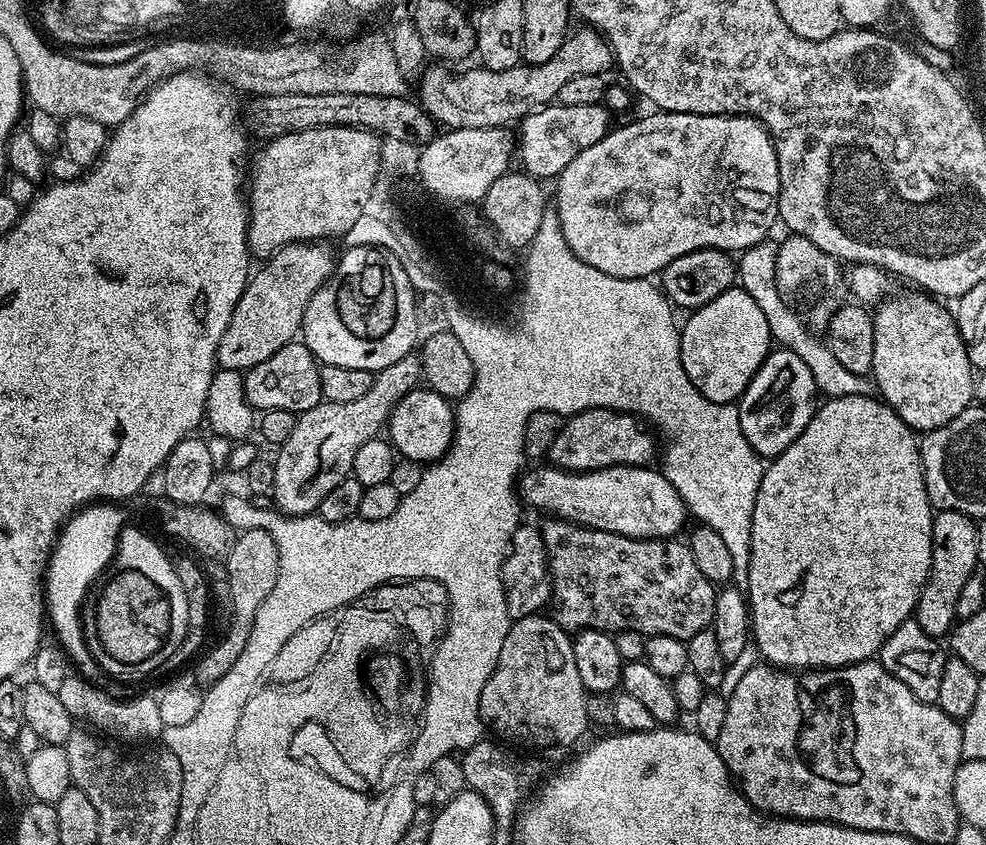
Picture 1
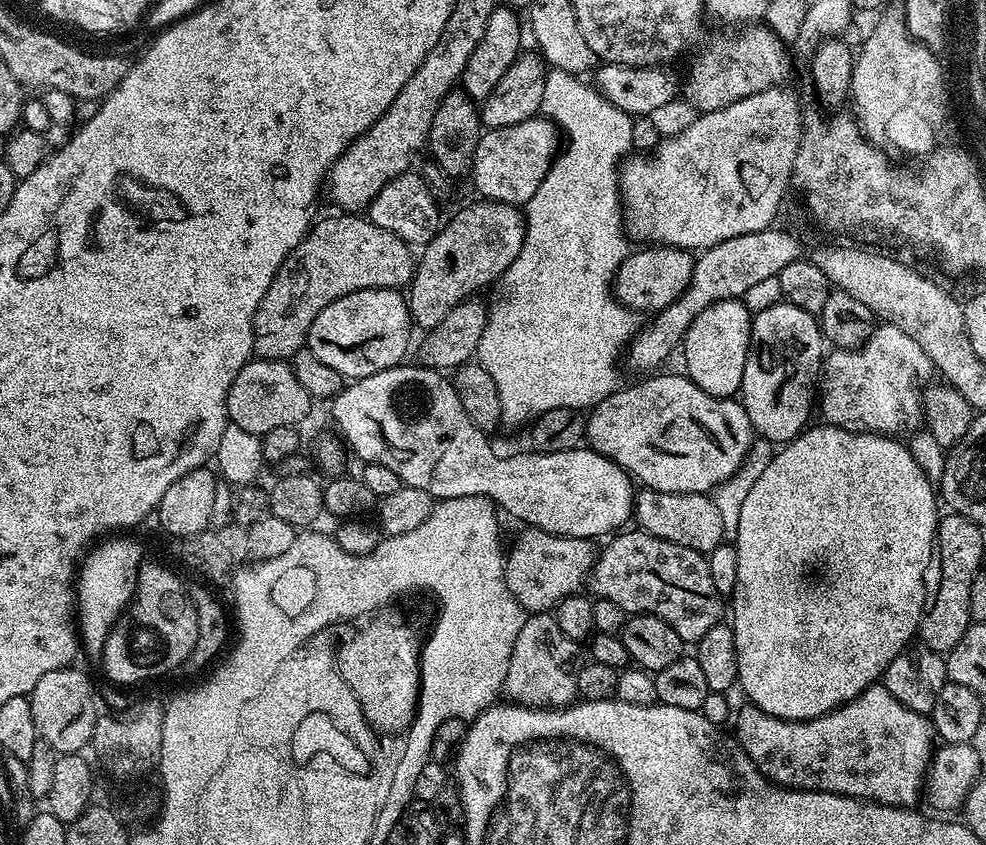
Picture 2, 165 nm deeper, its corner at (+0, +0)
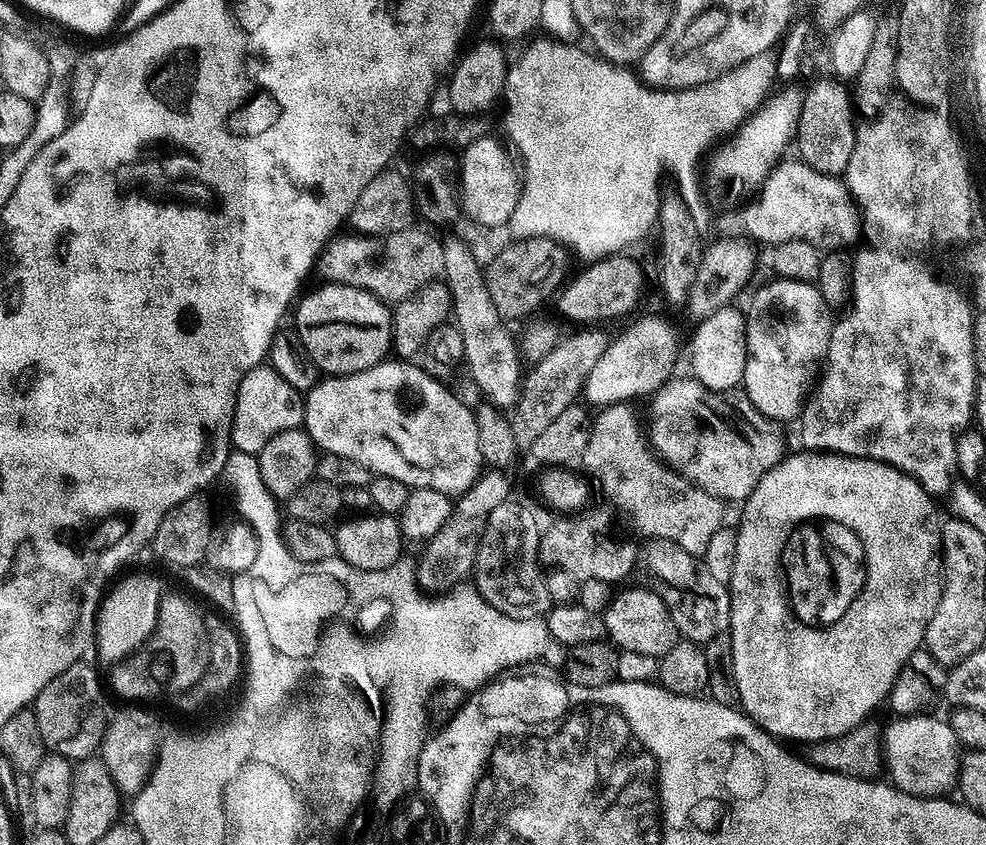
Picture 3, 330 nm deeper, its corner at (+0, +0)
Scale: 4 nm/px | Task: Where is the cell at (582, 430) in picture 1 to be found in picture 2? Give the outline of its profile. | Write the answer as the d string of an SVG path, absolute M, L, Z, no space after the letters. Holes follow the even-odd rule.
M652 374L647 378L640 378L637 384L632 384L629 388L624 386L617 387L605 400L599 400L597 404L587 413L586 423L584 425L584 435L586 437L587 447L594 449L598 454L602 454L606 458L614 461L618 467L624 469L633 481L639 482L643 487L653 488L655 492L665 492L666 494L694 494L695 492L711 493L722 482L726 482L734 473L739 472L744 464L748 451L752 449L754 433L752 431L752 423L746 414L743 403L736 398L725 398L723 396L711 396L706 394L706 390L702 390L687 375L680 376L656 376L660 374Z

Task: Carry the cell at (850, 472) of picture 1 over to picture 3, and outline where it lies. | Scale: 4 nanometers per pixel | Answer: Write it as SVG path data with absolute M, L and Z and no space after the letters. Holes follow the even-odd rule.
M799 450L793 454L785 455L780 463L767 472L758 482L758 486L754 486L754 490L749 494L747 500L743 501L742 508L744 513L740 516L740 524L736 528L736 537L738 538L738 555L734 561L734 574L732 575L732 583L730 591L732 593L732 609L730 610L730 622L728 623L728 632L732 638L732 673L736 679L736 695L738 697L739 707L744 715L759 726L765 732L769 732L771 736L775 736L781 742L792 742L788 740L801 740L805 746L821 744L823 740L833 740L842 734L846 734L850 730L854 730L858 725L865 723L869 719L868 716L875 710L879 704L883 705L887 701L890 690L894 686L894 678L898 678L898 670L902 670L902 666L906 662L906 658L910 658L910 654L914 654L924 643L924 635L926 634L926 626L930 622L930 618L934 618L936 607L940 601L940 586L942 583L942 553L940 550L940 526L942 516L936 513L937 501L928 495L928 491L921 486L912 476L907 476L905 472L883 464L877 460L863 460L862 458L854 458L853 456L838 456L835 452L810 452L807 450Z

